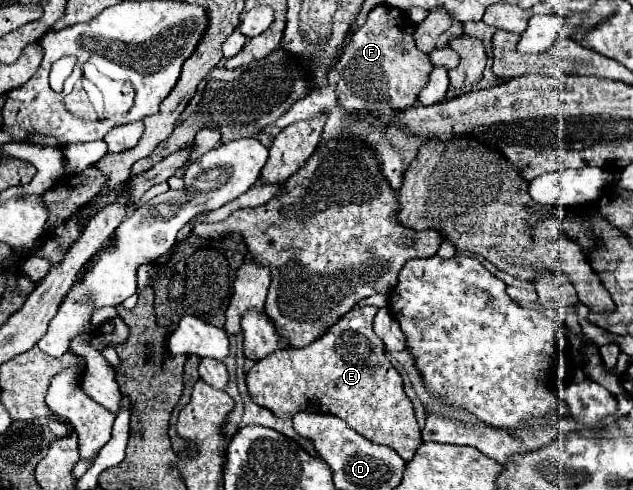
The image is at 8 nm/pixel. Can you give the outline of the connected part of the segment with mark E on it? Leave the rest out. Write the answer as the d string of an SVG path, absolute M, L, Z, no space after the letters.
M356 307L348 311L336 325L332 325L320 339L302 349L278 349L264 359L256 361L248 371L246 383L254 403L272 409L276 415L296 415L298 411L326 413L336 415L346 421L356 433L364 435L372 443L392 447L404 461L410 461L422 443L416 415L408 395L402 389L402 377L386 359L384 343L372 329L372 319L378 313L378 307Z

